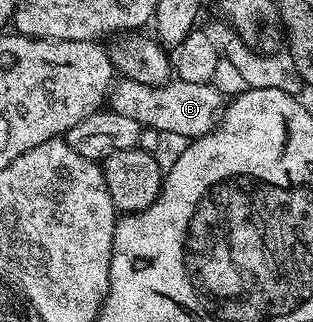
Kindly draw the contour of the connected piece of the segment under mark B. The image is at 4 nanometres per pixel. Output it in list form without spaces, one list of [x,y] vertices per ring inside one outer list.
[[[120,78],[110,89],[110,108],[118,114],[126,114],[126,118],[134,118],[134,122],[153,132],[182,134],[189,138],[205,136],[216,127],[226,103],[214,85],[212,82],[182,82],[175,78],[169,79],[167,84],[143,84]]]

